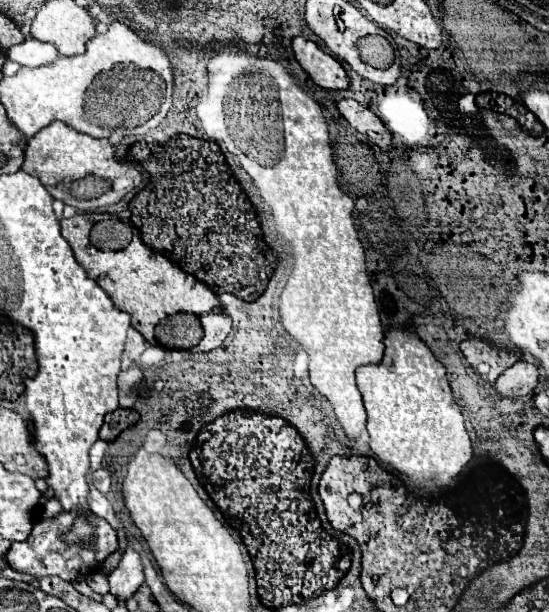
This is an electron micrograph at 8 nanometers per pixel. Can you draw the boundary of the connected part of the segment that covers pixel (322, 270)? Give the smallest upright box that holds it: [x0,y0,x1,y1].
[198,58,384,440]

